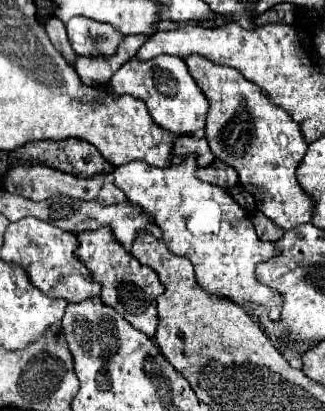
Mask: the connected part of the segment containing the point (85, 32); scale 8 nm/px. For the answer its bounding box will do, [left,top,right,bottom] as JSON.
[66,16,124,58]

